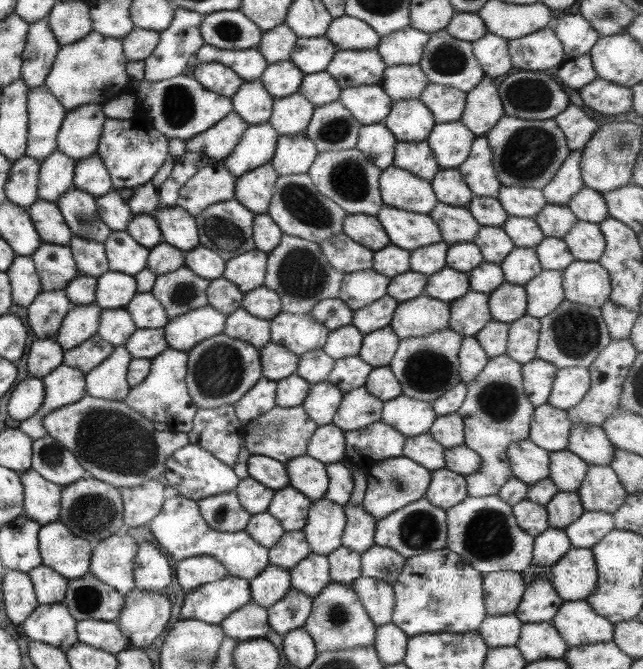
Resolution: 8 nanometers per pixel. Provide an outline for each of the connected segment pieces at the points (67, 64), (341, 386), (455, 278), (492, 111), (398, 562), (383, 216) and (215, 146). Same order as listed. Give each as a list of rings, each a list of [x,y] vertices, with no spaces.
[[[91,31],[81,40],[59,47],[43,86],[61,103],[65,112],[85,103],[103,105],[125,91],[128,83],[125,74],[127,63],[120,39]]]
[[[358,355],[337,359],[327,381],[335,385],[341,393],[346,393],[351,389],[364,386],[371,369],[371,366],[363,362]]]
[[[443,267],[427,277],[422,294],[449,304],[463,296],[469,289],[468,273]]]
[[[483,77],[482,80],[466,93],[463,114],[458,120],[476,137],[483,137],[504,115],[501,99],[497,91],[498,79]]]
[[[373,545],[360,554],[360,575],[392,585],[405,565],[405,559],[394,550]]]
[[[381,205],[375,216],[387,234],[391,245],[412,251],[442,242],[442,237],[431,217],[416,212]]]
[[[231,111],[205,132],[184,140],[185,150],[205,155],[211,162],[220,162],[233,151],[247,127],[248,124]]]

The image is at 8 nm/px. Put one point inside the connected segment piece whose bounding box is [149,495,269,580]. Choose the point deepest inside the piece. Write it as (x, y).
(178, 527)

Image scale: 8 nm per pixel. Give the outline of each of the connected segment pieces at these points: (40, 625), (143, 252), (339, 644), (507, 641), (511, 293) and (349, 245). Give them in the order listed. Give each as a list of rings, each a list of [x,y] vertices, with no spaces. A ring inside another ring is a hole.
[[[62,603],[37,605],[35,610],[20,624],[23,634],[30,640],[43,642],[67,652],[77,643],[76,620]]]
[[[111,231],[103,246],[109,271],[133,276],[146,268],[149,249],[137,244],[126,231]]]
[[[329,581],[319,594],[312,598],[310,613],[302,626],[313,639],[317,653],[340,651],[353,647],[367,647],[375,640],[375,625],[350,585]]]
[[[514,613],[497,616],[486,614],[477,629],[477,633],[487,648],[516,646],[521,625],[522,622],[515,617]]]
[[[503,283],[488,294],[490,318],[509,324],[526,314],[526,292],[522,286]]]
[[[343,233],[327,237],[318,246],[331,268],[339,272],[350,273],[372,268],[374,251],[353,242]]]

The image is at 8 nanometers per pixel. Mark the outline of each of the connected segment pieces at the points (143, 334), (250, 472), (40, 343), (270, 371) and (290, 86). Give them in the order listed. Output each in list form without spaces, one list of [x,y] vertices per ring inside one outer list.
[[[163,327],[136,328],[123,347],[127,349],[132,359],[152,359],[166,347]]]
[[[250,455],[246,468],[247,476],[274,492],[289,486],[286,469],[277,460],[267,456]]]
[[[39,337],[27,352],[26,370],[29,377],[41,378],[62,364],[63,349],[54,338]]]
[[[269,341],[258,351],[261,376],[267,380],[277,382],[296,371],[299,358],[283,345]]]
[[[279,61],[268,64],[259,80],[272,98],[284,98],[298,93],[303,75],[291,61]]]

